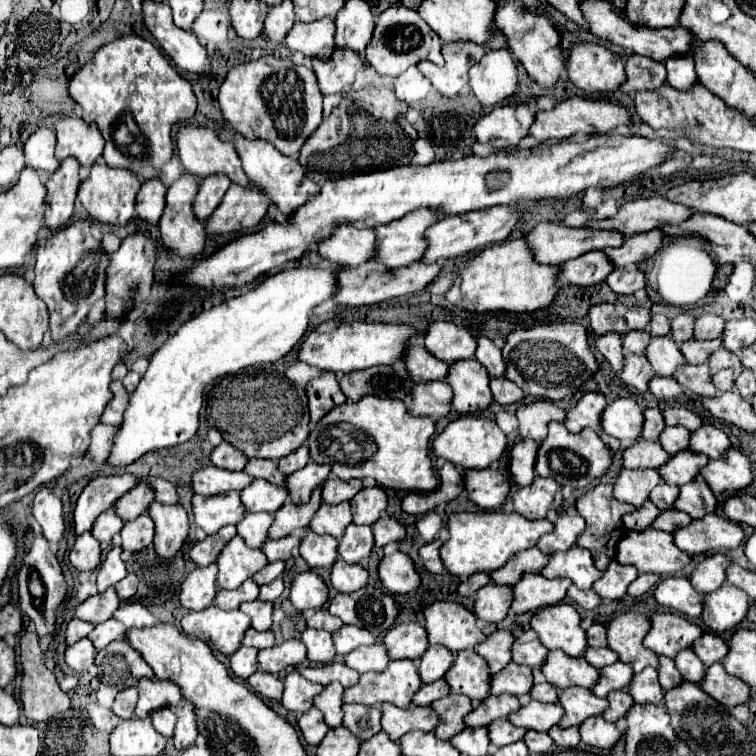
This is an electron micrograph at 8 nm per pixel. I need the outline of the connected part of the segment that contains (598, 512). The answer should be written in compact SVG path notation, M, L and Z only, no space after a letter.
M598 484L594 486L592 490L584 492L582 496L578 496L576 500L576 508L580 512L580 516L586 520L586 528L584 532L578 536L576 544L590 550L592 552L592 558L594 558L594 564L598 570L606 570L608 562L614 560L614 554L616 554L616 542L624 536L626 528L622 524L622 516L632 512L634 506L628 506L624 502L618 502L614 496L612 496L612 486L610 484Z

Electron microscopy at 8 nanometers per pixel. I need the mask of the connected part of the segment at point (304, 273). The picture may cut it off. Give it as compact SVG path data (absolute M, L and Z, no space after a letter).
M332 264L330 268L306 266L282 270L246 294L230 298L184 322L150 358L146 374L130 396L108 462L114 466L130 464L146 452L190 440L198 430L204 388L220 376L286 356L306 334L312 310L340 290L336 276L340 268L340 264Z

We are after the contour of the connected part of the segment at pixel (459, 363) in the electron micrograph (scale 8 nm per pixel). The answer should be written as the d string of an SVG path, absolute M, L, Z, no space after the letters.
M470 358L470 360L456 360L448 366L448 374L444 382L452 388L454 398L452 406L460 414L486 410L492 402L490 394L490 376L484 370L484 366Z

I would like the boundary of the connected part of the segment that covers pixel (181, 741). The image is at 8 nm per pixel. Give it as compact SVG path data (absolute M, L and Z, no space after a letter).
M186 698L180 700L180 704L172 704L170 710L178 716L176 722L176 730L174 730L174 746L178 750L188 748L190 744L194 744L196 734L198 734L198 726L196 726L196 714L194 714L194 706L192 702L188 702Z

